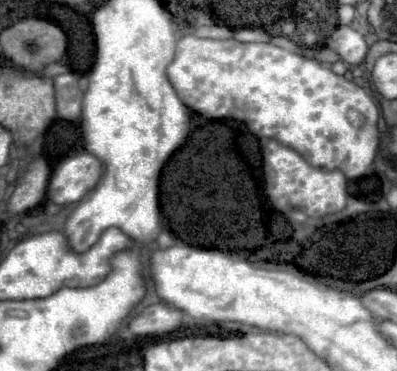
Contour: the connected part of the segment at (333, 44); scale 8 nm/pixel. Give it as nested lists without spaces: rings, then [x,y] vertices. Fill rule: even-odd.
[[[338,26],[330,34],[326,46],[334,50],[346,64],[352,64],[352,66],[362,64],[368,56],[368,44],[364,36],[350,26]]]

